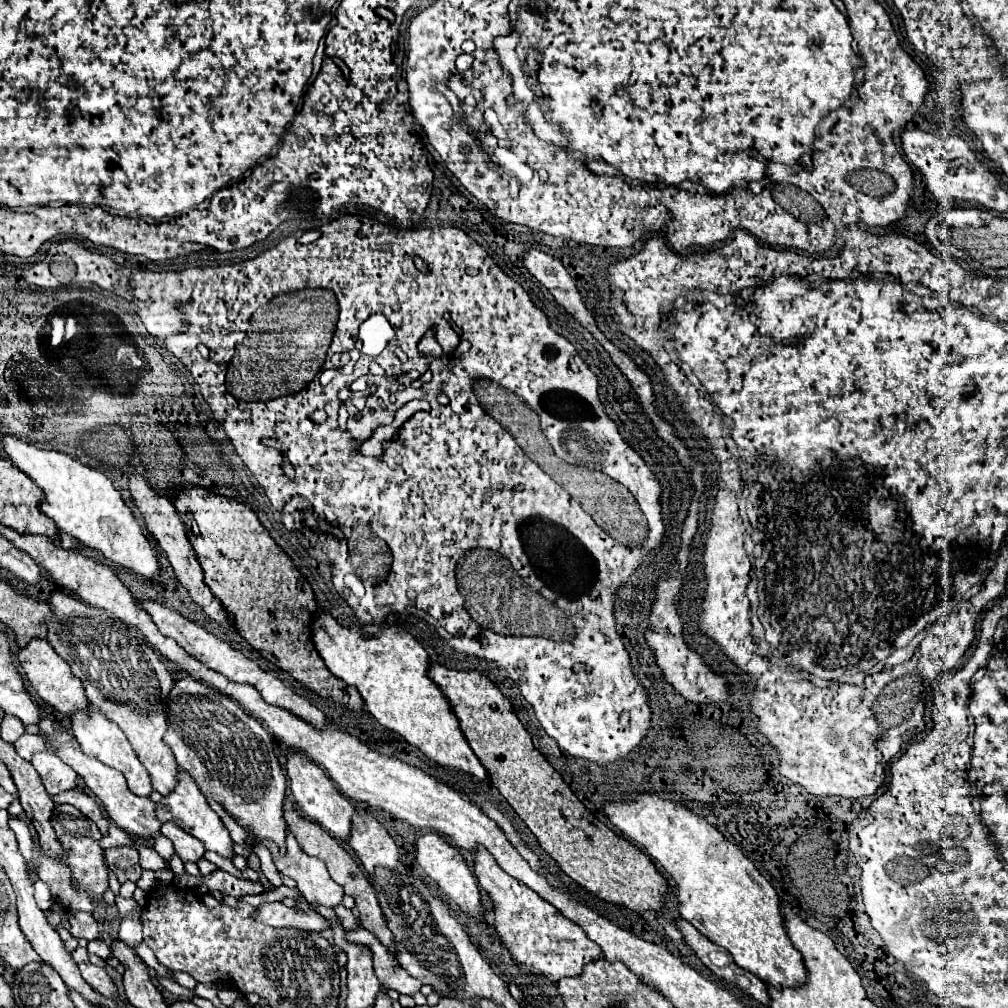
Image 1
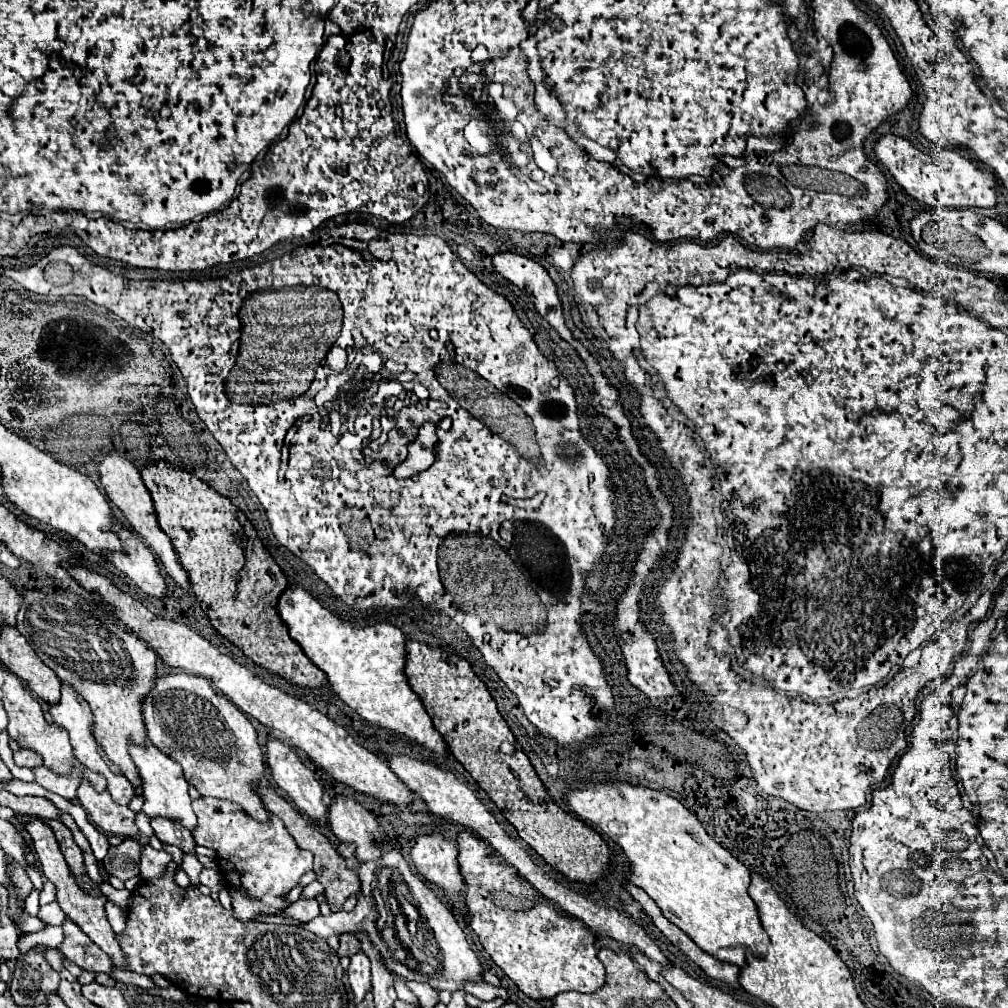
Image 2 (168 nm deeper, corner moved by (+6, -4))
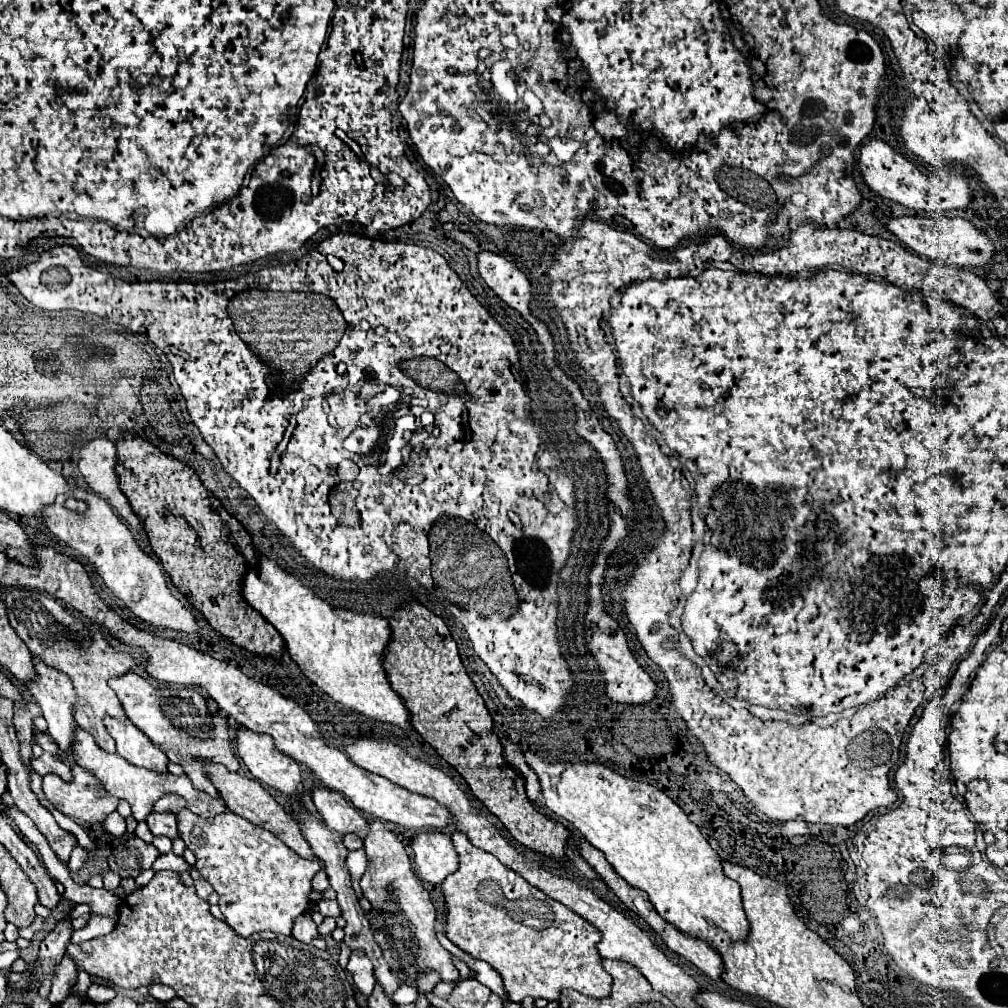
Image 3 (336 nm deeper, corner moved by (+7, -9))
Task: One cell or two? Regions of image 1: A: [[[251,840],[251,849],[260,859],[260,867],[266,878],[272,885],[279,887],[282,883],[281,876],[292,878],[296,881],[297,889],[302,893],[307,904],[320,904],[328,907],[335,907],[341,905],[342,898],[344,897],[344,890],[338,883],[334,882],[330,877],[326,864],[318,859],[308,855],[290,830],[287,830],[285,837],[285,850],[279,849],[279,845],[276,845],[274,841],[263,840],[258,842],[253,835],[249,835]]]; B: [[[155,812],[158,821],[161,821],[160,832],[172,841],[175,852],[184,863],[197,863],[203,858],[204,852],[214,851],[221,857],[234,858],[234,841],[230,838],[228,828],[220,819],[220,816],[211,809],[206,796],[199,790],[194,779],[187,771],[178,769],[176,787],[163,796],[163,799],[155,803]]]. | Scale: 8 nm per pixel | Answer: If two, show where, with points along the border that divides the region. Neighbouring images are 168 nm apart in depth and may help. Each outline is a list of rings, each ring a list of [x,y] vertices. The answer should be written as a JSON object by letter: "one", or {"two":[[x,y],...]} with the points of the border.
{"A":{"two":[[252,845],[260,842],[269,851],[271,860],[281,875]]},"B":{"two":[[161,823],[167,820],[174,822],[193,834],[207,849]]}}

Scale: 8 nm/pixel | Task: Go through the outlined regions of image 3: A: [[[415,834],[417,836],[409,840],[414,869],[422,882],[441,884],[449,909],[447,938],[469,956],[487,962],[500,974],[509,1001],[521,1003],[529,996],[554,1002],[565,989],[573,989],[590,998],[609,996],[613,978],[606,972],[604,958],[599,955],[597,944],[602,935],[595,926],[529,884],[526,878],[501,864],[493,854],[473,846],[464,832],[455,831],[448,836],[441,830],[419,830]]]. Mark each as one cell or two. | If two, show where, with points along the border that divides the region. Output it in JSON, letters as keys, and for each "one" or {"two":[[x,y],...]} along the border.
{"A":{"two":[[450,836],[452,846],[456,851],[458,866],[441,884]]}}

